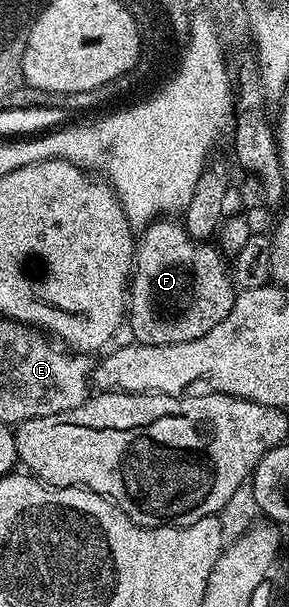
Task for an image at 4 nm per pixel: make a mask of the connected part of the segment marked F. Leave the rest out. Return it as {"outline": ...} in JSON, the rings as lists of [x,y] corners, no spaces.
{"outline":[[[158,219],[145,226],[135,249],[135,260],[127,290],[127,329],[134,333],[143,345],[170,345],[187,343],[207,335],[231,311],[235,286],[230,262],[216,244],[197,241],[185,230],[184,224],[177,225],[173,219]]]}

